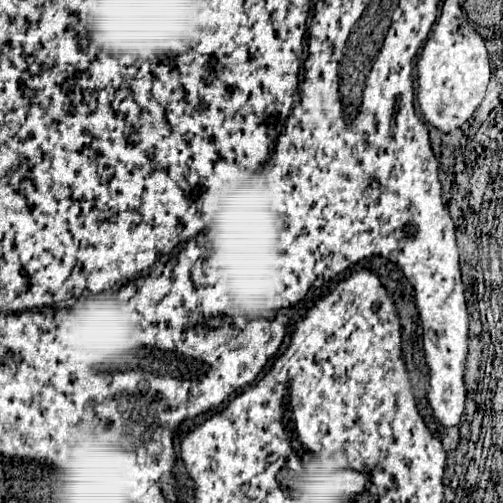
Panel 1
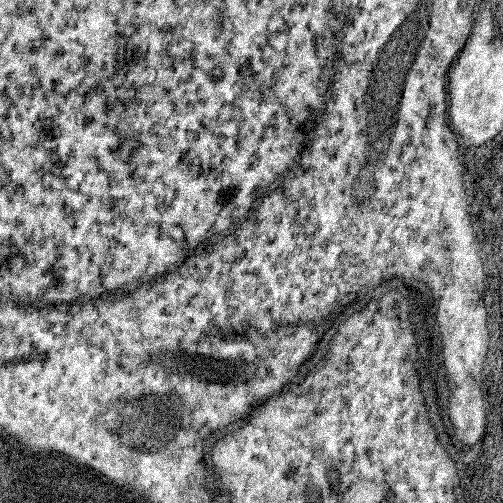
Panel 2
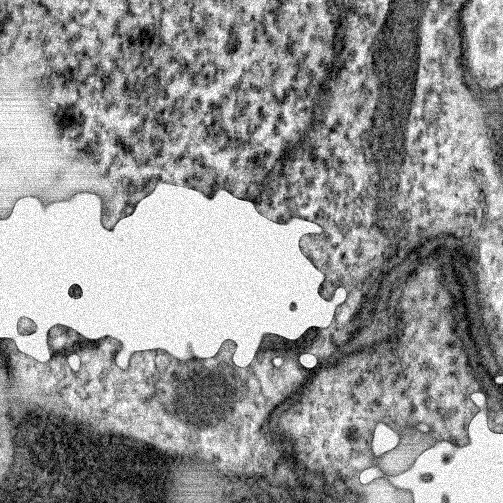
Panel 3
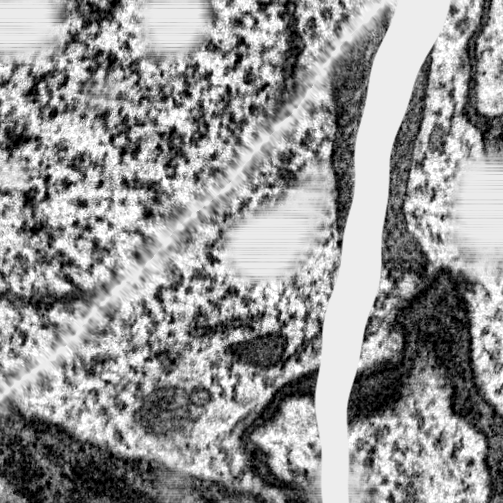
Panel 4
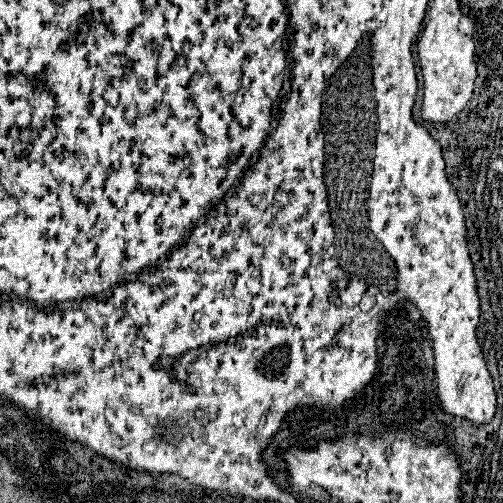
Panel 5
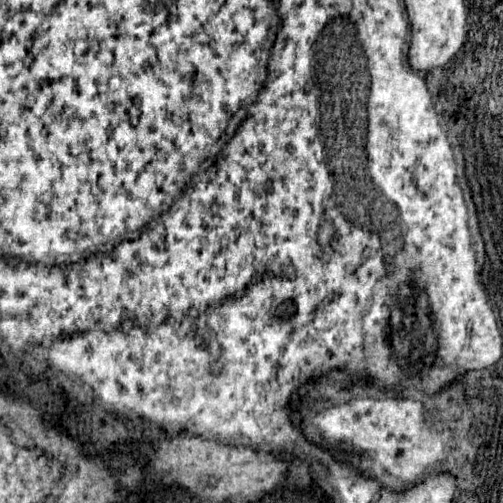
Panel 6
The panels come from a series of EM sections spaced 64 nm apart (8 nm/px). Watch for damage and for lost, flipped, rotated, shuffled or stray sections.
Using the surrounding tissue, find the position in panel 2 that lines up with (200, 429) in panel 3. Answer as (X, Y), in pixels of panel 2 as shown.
(142, 454)

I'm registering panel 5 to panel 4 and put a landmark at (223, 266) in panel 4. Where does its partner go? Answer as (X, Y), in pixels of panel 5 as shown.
(219, 281)

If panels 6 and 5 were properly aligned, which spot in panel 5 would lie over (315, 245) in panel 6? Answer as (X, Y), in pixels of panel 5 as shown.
(311, 295)

